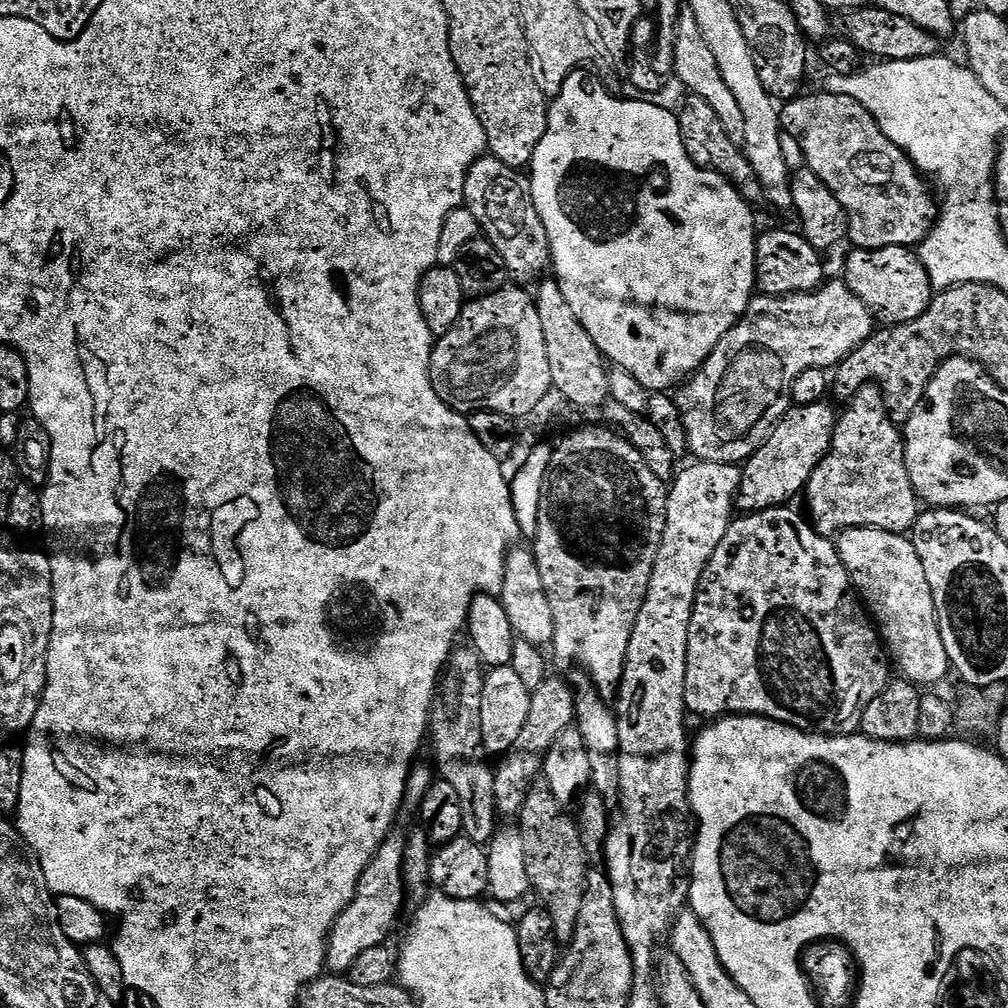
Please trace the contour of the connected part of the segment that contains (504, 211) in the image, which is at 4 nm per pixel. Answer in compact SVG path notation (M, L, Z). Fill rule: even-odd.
M485 154L470 166L466 174L464 204L478 218L481 233L492 243L494 250L502 254L509 277L517 285L539 285L545 279L552 263L550 242L546 238L546 226L538 218L538 210L532 201L532 185L527 175L506 166L497 156Z

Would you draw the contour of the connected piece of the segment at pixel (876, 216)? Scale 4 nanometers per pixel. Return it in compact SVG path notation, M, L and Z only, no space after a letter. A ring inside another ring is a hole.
M827 90L806 96L801 94L780 108L780 127L802 146L806 167L842 202L848 216L847 239L857 248L918 246L938 215L938 200L928 189L929 181L854 98Z

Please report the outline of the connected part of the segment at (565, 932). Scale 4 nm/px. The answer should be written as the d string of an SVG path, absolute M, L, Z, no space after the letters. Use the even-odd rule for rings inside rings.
M547 786L533 787L518 817L518 829L525 847L526 874L531 891L540 895L539 903L554 918L556 939L568 945L574 938L578 910L582 910L584 888L588 884L590 861L582 846L575 819L567 816L565 805L559 804Z

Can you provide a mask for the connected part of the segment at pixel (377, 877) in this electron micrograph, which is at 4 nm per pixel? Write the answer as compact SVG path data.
M403 835L387 836L382 846L370 858L366 870L356 887L354 898L346 910L332 923L332 933L328 936L328 959L326 968L332 974L347 974L354 966L358 954L371 950L373 946L389 943L392 931L400 920L400 907L406 904L404 886L404 846Z

